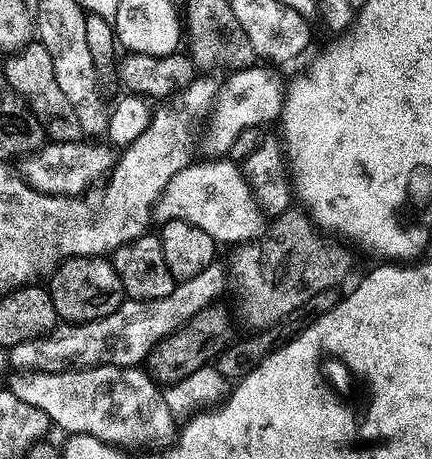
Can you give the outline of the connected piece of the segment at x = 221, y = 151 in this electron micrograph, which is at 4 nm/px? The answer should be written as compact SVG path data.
M256 65L247 67L244 71L230 72L224 78L227 80L218 88L213 106L210 108L211 120L208 121L207 132L203 135L203 151L207 154L204 156L226 156L233 141L237 141L237 133L250 127L262 128L263 123L276 122L279 112L283 110L285 79L275 71L278 70L267 65Z

